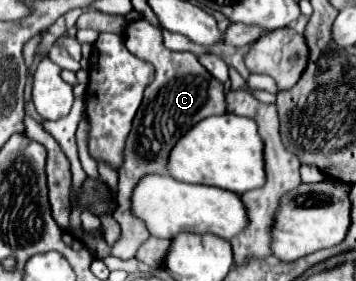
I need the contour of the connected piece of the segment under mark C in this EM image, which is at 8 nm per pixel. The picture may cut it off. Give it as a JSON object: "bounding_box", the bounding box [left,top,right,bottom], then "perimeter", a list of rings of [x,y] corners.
{"bounding_box":[111,19,227,259],"perimeter":[[[137,19],[127,23],[123,31],[123,43],[133,55],[137,55],[143,61],[149,61],[155,67],[155,81],[145,89],[143,103],[133,119],[133,129],[125,141],[125,151],[123,151],[125,161],[119,167],[119,191],[117,191],[119,209],[117,215],[113,217],[121,225],[121,237],[111,247],[111,253],[121,259],[131,259],[149,237],[149,231],[145,229],[145,221],[133,217],[131,211],[131,195],[137,181],[153,173],[167,175],[167,161],[175,143],[201,119],[227,113],[227,101],[225,101],[223,85],[215,77],[211,77],[211,73],[199,63],[199,59],[189,51],[169,51],[163,45],[161,27],[151,25],[147,19]]]}

